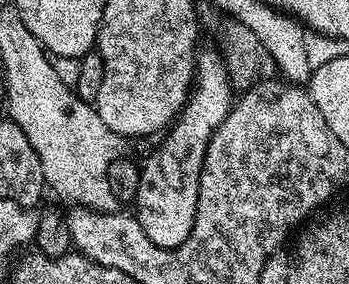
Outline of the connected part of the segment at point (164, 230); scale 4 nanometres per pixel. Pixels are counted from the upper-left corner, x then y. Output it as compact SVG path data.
M201 48L196 54L196 79L187 103L181 109L180 116L163 134L164 142L140 165L140 182L134 202L134 216L139 221L142 231L146 231L150 243L163 249L177 249L190 235L198 207L198 187L204 170L204 156L208 150L208 142L212 139L212 133L224 122L233 107L234 93L232 97L232 92L234 92L234 86L228 79L228 68L224 65L223 57L215 48Z

